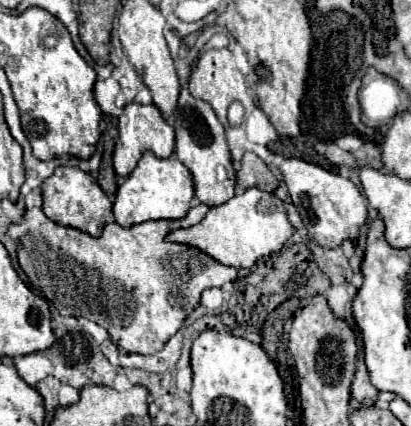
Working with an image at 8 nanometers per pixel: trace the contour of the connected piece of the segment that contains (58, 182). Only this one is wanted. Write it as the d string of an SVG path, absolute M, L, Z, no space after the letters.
M56 168L54 174L46 178L42 184L42 198L44 198L42 210L52 222L72 226L90 236L100 236L106 218L112 214L112 202L102 192L98 182L78 168Z

